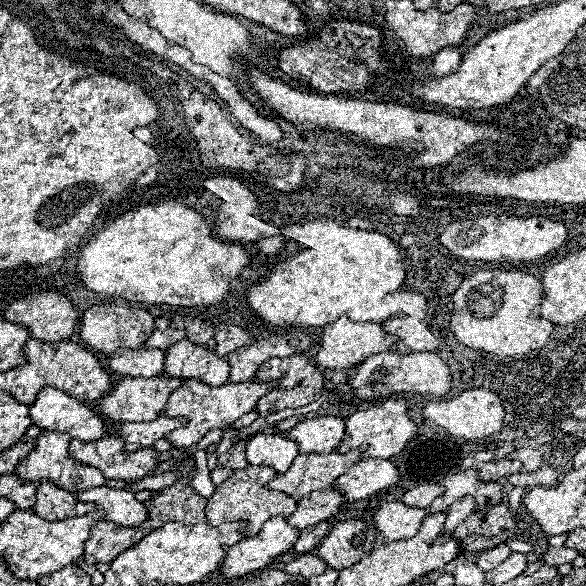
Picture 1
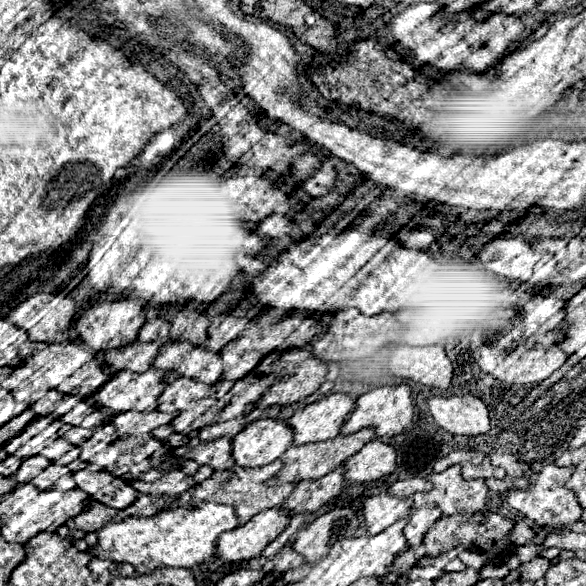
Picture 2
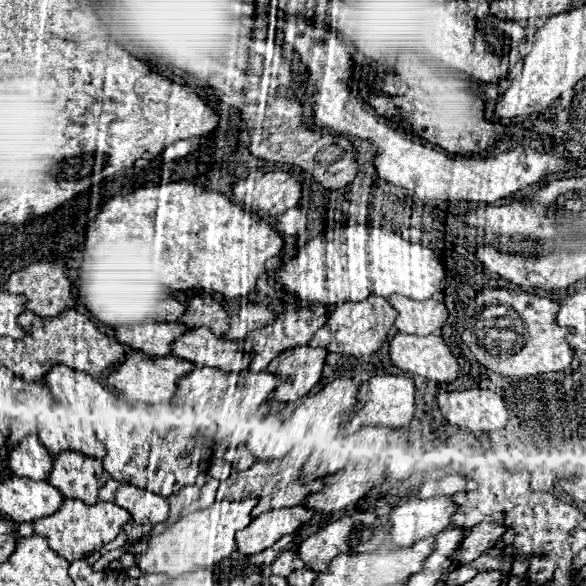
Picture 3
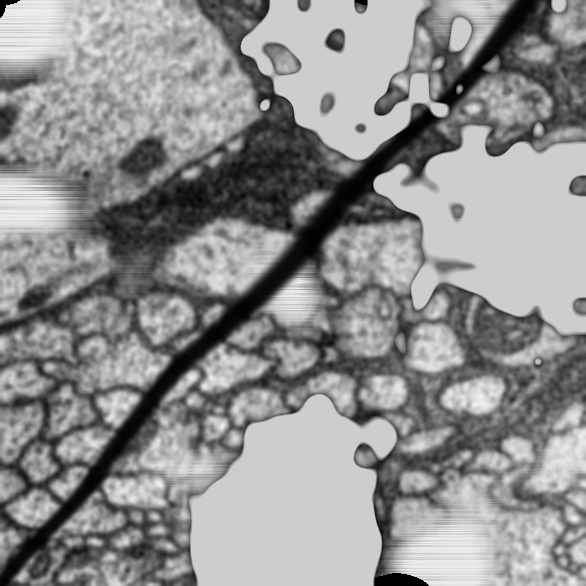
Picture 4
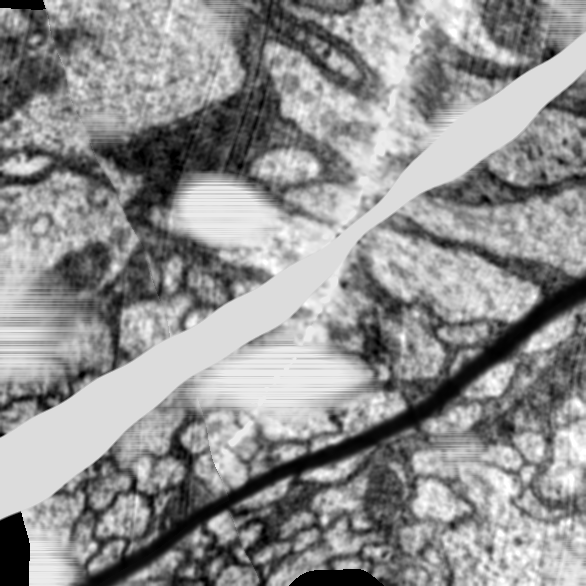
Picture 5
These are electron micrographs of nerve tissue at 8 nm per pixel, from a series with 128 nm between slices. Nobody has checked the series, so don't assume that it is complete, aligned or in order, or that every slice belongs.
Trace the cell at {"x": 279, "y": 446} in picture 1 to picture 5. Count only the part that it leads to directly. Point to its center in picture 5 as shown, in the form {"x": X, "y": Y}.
{"x": 296, "y": 422}

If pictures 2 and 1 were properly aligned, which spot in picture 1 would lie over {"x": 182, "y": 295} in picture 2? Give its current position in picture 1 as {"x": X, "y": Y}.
{"x": 200, "y": 299}

